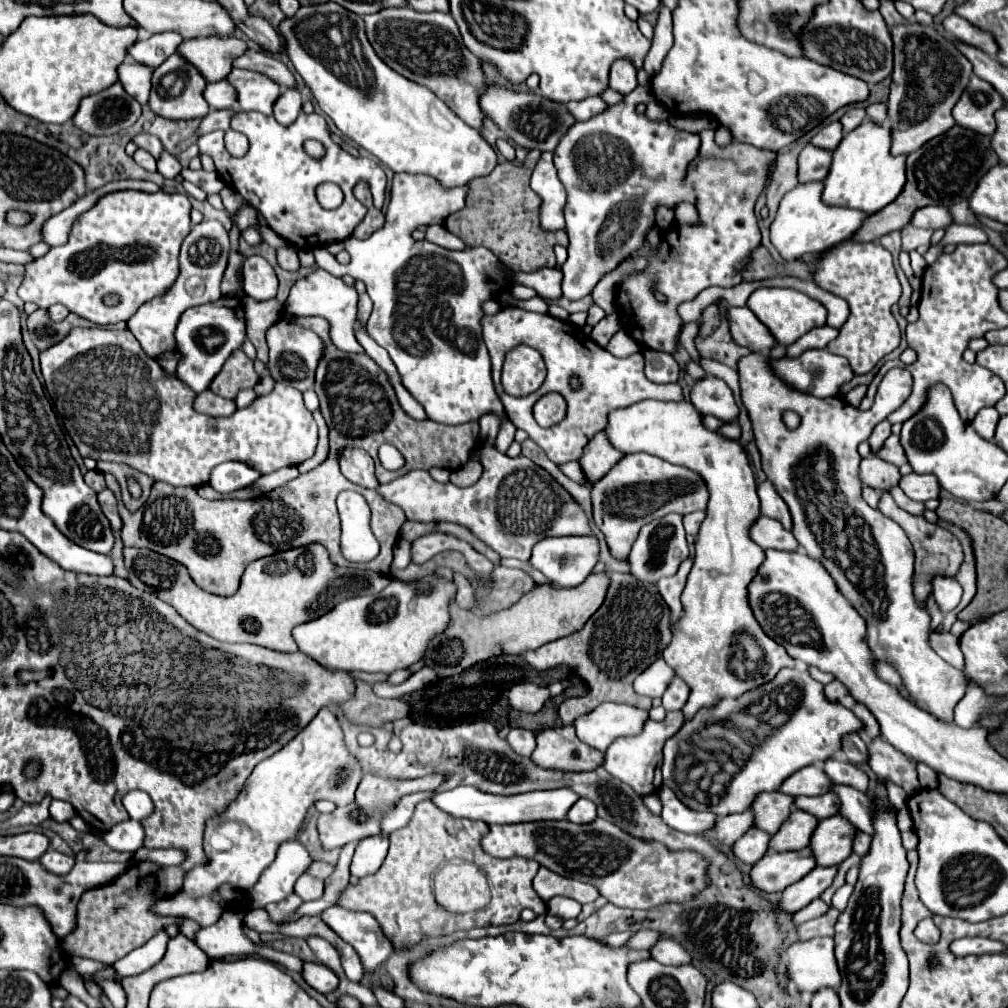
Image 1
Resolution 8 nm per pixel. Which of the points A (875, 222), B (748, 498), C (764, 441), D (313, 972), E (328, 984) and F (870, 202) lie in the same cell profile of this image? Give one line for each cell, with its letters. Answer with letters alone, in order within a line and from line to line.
A
B
C
D E
F

